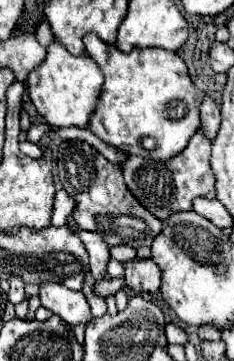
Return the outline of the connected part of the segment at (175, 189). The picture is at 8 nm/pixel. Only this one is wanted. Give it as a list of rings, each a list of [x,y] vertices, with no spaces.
[[[198,131],[190,141],[188,147],[172,157],[170,161],[150,161],[142,157],[128,157],[124,163],[120,163],[124,181],[132,195],[146,207],[154,217],[160,221],[166,221],[168,215],[176,211],[190,211],[192,209],[192,199],[196,197],[206,197],[214,199],[216,189],[214,189],[214,175],[210,169],[210,147],[212,143],[202,137]]]

